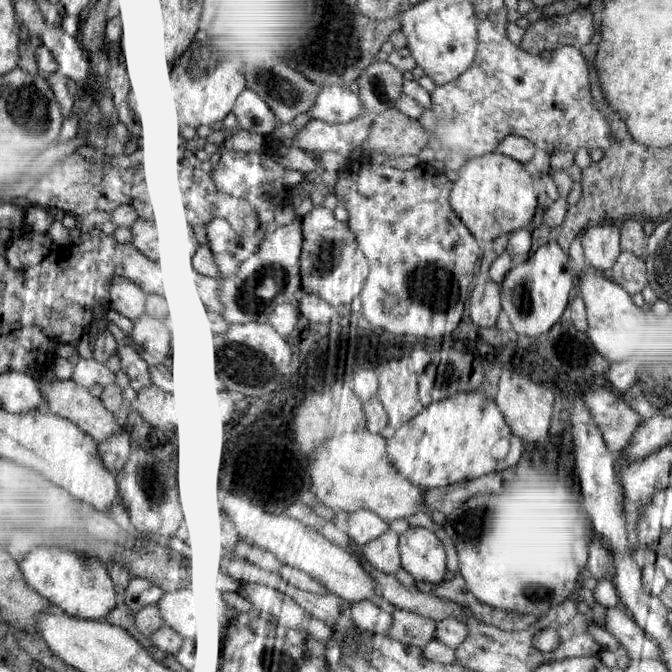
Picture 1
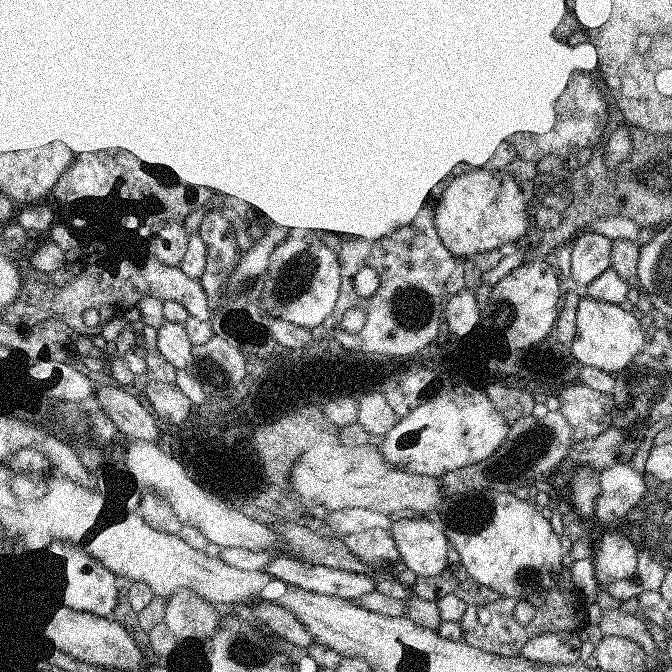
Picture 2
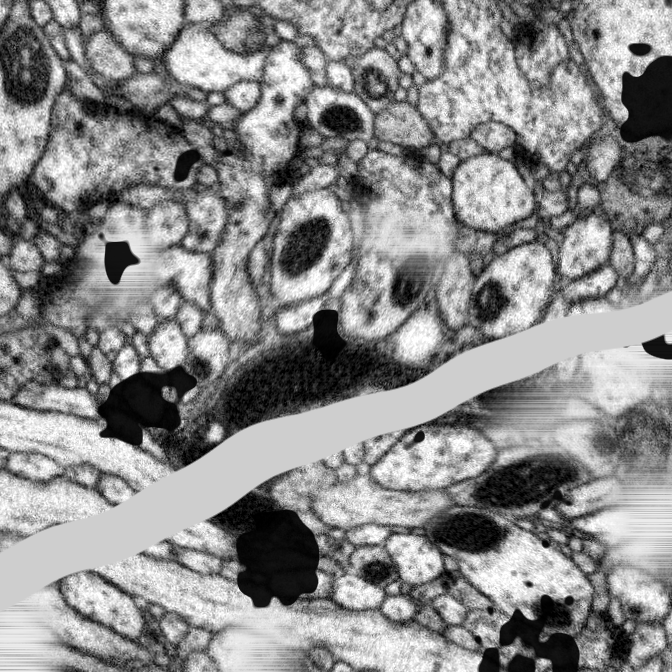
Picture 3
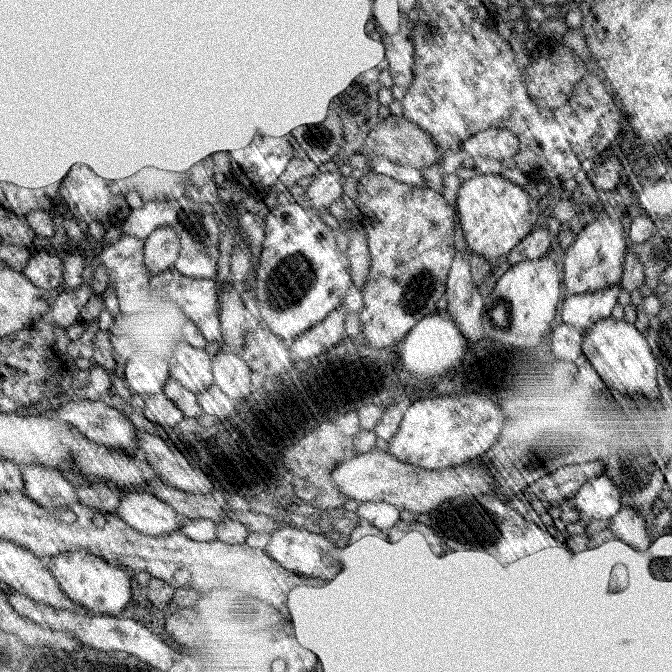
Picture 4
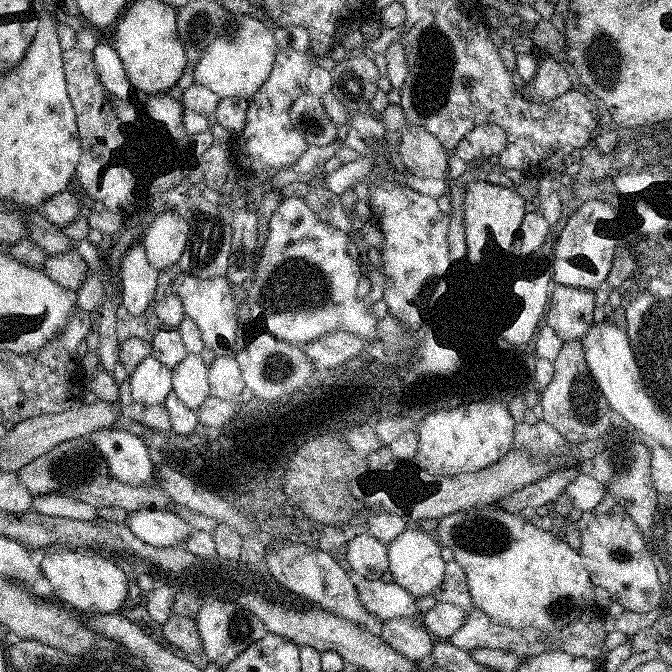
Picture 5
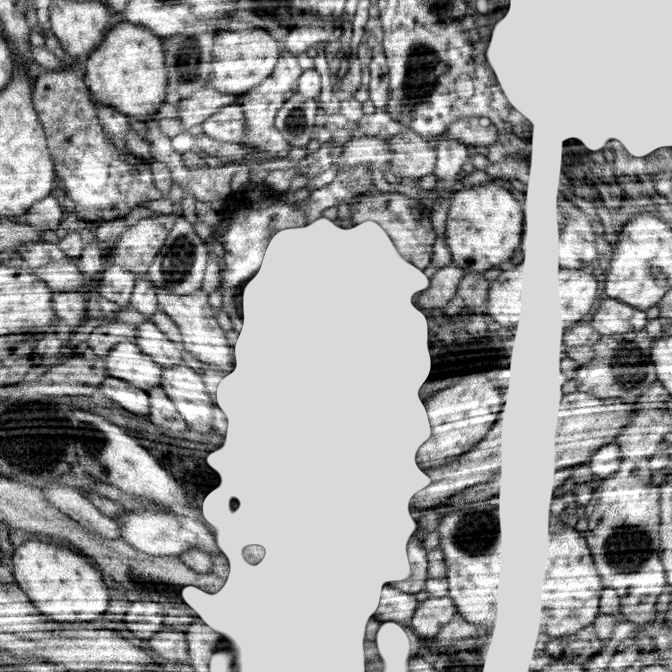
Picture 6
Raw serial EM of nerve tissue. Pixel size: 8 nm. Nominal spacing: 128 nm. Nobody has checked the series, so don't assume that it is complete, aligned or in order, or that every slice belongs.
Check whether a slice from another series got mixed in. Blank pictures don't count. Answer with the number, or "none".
none

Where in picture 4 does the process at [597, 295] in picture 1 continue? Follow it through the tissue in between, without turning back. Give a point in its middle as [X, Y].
[627, 360]

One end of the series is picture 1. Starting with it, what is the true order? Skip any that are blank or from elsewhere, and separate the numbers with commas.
1, 2, 3, 4, 5, 6

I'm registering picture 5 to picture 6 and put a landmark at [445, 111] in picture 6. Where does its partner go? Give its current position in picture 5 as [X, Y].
[463, 112]

